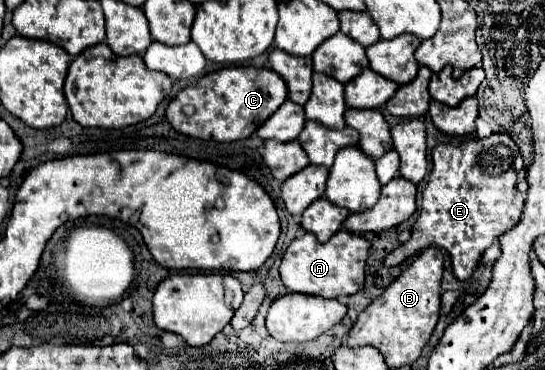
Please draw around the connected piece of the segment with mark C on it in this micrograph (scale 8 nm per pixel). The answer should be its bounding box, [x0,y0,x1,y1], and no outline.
[167,67,287,141]

